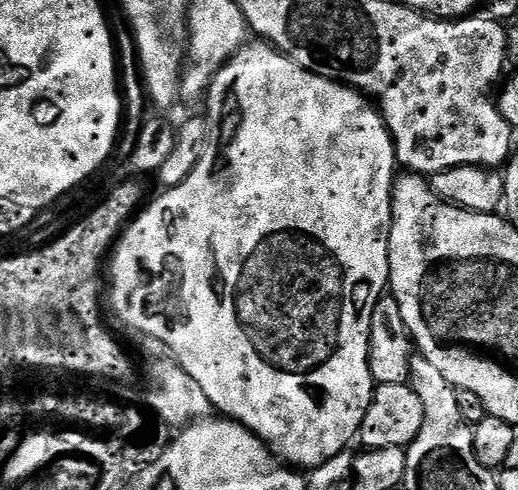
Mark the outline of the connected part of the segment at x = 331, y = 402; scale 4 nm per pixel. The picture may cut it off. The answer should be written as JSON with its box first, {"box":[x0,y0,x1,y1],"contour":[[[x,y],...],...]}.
{"box":[106,41,398,469],"contour":[[[263,41],[245,43],[228,59],[228,64],[213,77],[208,87],[207,103],[208,148],[198,165],[194,165],[194,173],[190,173],[182,185],[167,188],[160,193],[164,195],[158,196],[152,204],[149,202],[123,228],[114,244],[110,255],[112,264],[106,267],[106,283],[112,286],[112,307],[126,326],[165,343],[172,350],[169,351],[171,358],[198,381],[213,408],[256,434],[277,460],[296,469],[321,467],[359,436],[366,409],[370,409],[374,390],[368,364],[370,317],[374,317],[374,305],[378,305],[380,296],[389,286],[392,184],[398,178],[396,147],[383,115],[356,88],[302,69],[271,43]]]}

